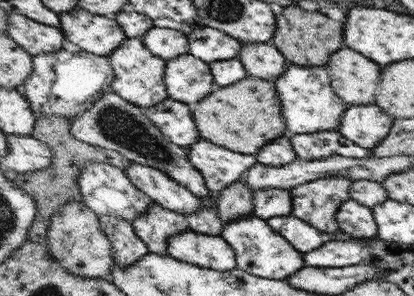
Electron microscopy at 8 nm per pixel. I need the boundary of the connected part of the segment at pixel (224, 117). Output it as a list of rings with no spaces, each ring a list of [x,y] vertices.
[[[247,75],[232,85],[216,87],[192,109],[201,139],[236,153],[256,154],[287,133],[278,91],[273,81],[266,79]]]

